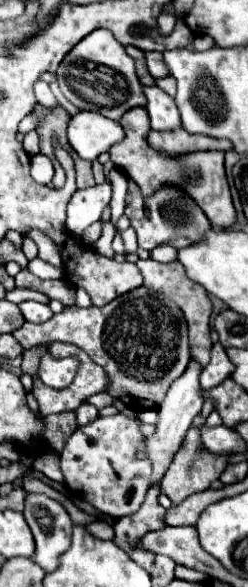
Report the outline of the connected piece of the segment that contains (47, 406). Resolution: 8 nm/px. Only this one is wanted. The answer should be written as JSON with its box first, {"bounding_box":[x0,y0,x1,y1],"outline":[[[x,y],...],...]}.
{"bounding_box":[32,342,108,416],"outline":[[[54,342],[50,346],[50,354],[54,354],[56,358],[76,356],[80,360],[80,370],[78,370],[74,382],[64,390],[54,390],[54,388],[48,388],[48,386],[40,384],[38,378],[34,380],[32,394],[38,400],[42,416],[76,410],[88,396],[102,392],[104,386],[108,384],[108,376],[104,374],[104,370],[100,370],[100,366],[96,366],[88,358],[88,354],[84,354],[80,348],[76,348],[72,344]]]}

